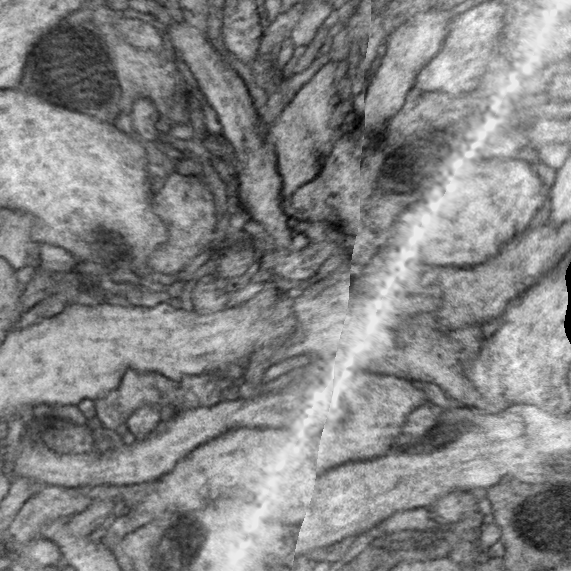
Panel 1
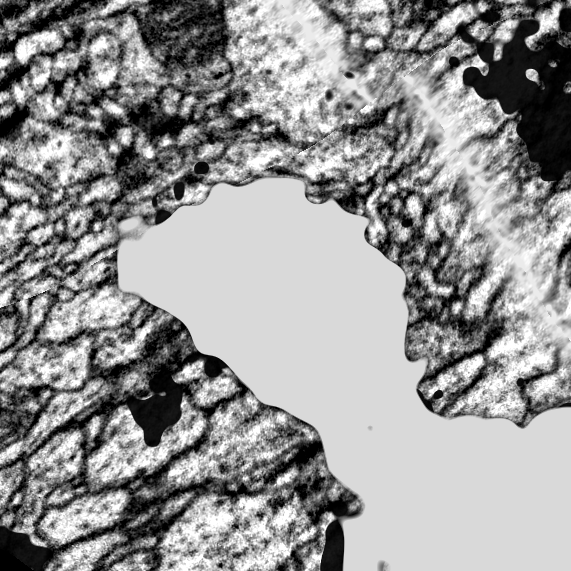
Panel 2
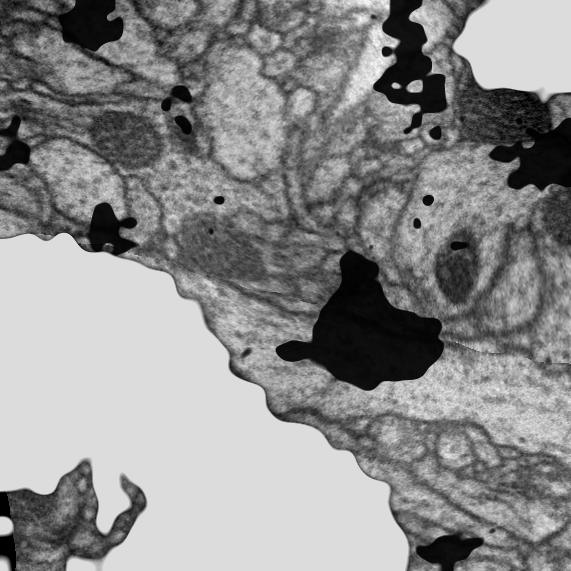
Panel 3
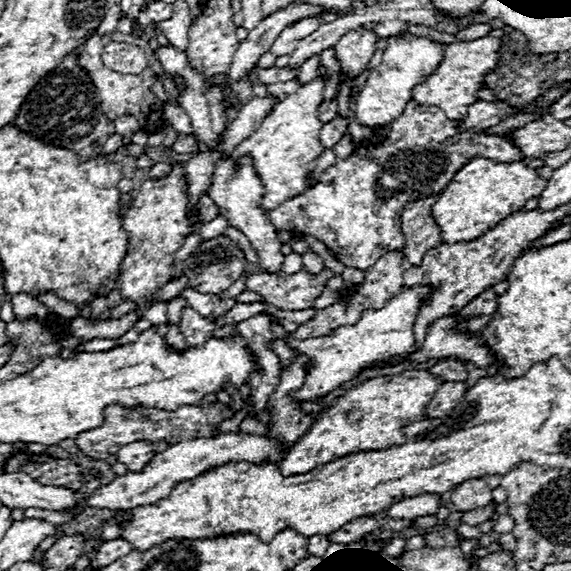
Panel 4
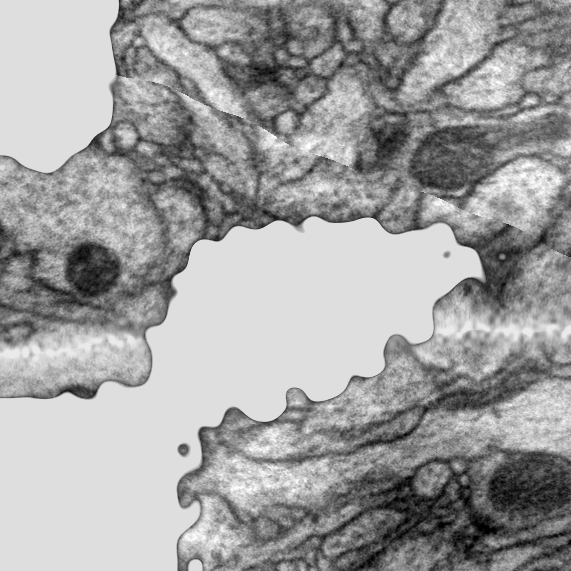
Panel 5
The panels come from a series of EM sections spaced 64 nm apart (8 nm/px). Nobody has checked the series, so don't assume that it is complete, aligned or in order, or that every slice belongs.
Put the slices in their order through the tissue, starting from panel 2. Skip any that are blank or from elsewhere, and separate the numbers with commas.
2, 4, 1, 5, 3

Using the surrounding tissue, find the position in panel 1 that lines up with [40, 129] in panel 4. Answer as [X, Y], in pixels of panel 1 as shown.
[49, 87]

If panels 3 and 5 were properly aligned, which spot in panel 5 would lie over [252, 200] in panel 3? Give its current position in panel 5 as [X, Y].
[284, 196]

